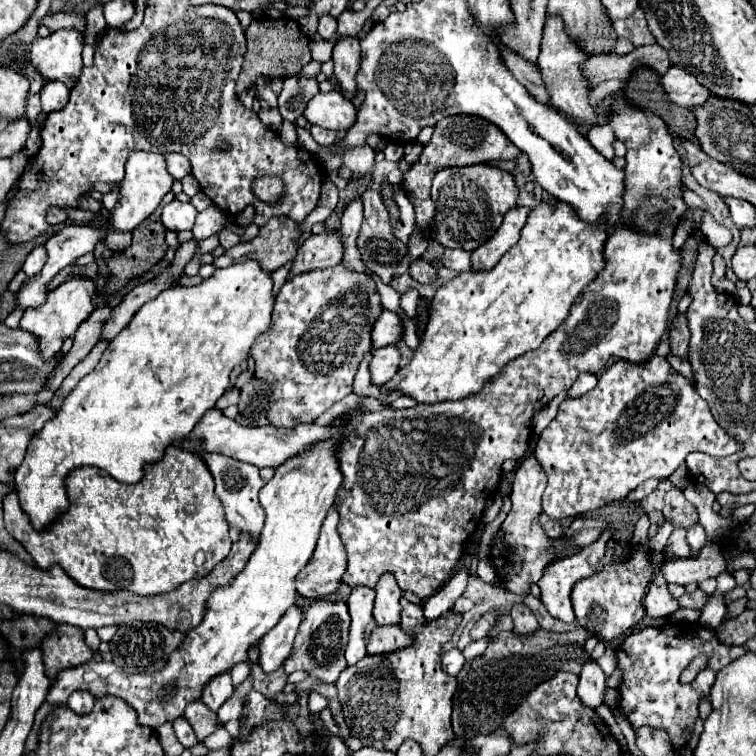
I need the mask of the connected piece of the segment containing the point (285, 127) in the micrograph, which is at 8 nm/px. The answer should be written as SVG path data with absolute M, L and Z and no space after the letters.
M283 120L279 131L281 141L284 140L289 144L292 144L294 146L296 145L297 134L296 128L293 124L290 124L290 122L286 122L286 120Z

